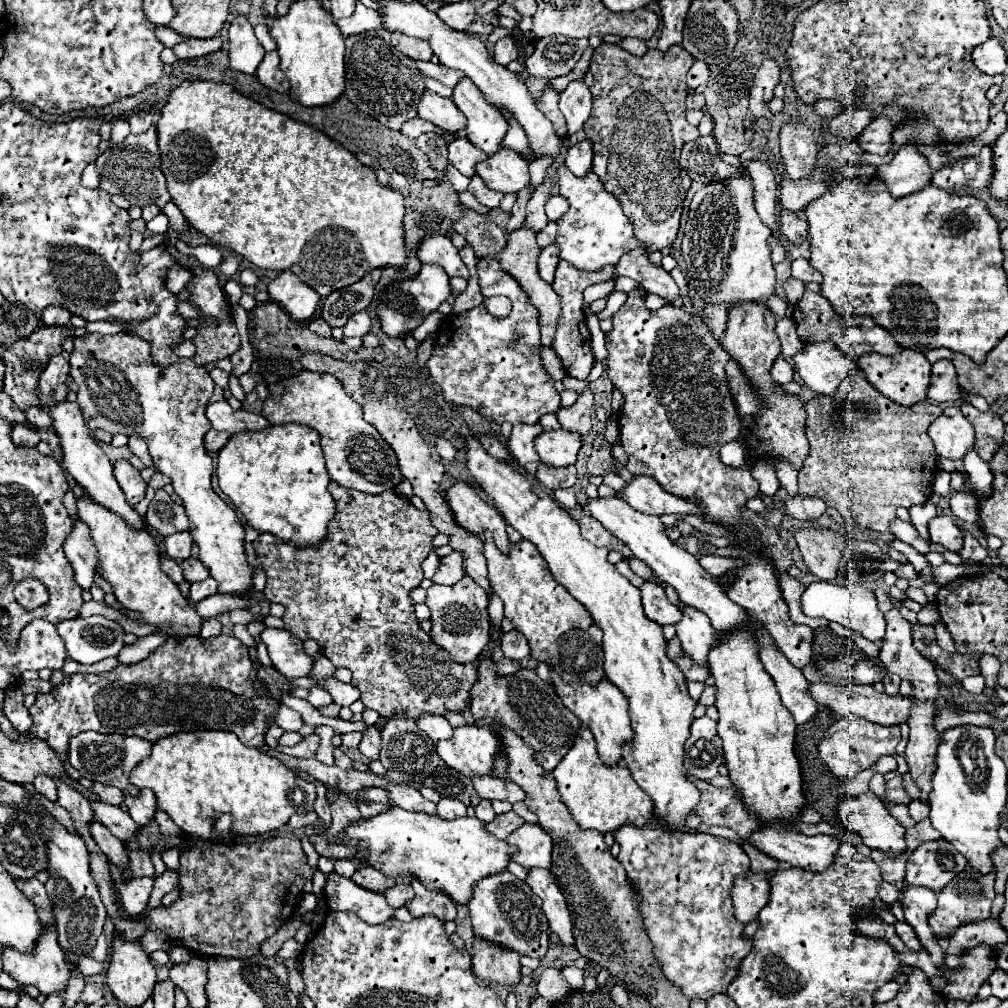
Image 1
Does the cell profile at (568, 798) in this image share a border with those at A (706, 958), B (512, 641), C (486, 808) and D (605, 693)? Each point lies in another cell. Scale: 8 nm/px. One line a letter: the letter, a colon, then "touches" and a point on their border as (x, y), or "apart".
A: touches (633, 826)
B: apart
C: apart
D: touches (597, 750)

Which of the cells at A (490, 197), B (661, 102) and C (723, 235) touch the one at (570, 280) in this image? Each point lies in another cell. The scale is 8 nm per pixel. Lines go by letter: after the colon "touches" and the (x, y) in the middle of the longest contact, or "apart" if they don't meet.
A: apart
B: apart
C: apart

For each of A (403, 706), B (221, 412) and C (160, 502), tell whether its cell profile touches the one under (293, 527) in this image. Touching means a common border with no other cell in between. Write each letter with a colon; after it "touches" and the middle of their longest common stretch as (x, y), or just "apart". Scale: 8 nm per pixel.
A: touches (327, 532)
B: touches (250, 431)
C: apart

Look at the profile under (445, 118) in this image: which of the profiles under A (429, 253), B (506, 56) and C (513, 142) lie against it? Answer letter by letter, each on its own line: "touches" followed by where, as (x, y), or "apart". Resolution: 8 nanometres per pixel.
A: apart
B: apart
C: apart

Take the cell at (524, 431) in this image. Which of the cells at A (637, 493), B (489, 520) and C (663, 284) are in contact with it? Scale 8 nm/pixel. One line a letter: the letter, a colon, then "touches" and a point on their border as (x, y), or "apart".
A: apart
B: apart
C: apart

